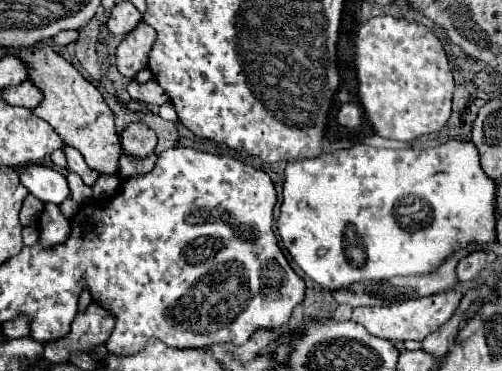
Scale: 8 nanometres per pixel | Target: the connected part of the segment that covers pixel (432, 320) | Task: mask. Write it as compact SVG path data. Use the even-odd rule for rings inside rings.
M448 290L448 292L432 294L426 298L410 298L400 304L390 304L390 306L360 306L360 308L354 308L352 320L362 324L368 332L372 332L378 338L400 340L400 342L424 340L430 332L438 330L446 320L450 320L450 316L460 304L460 298L462 294L458 290Z

